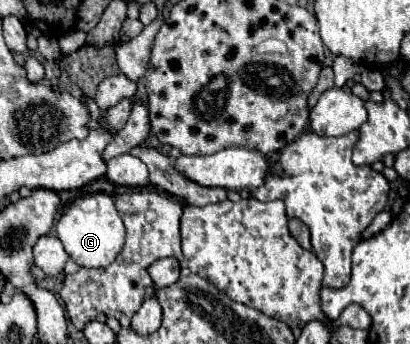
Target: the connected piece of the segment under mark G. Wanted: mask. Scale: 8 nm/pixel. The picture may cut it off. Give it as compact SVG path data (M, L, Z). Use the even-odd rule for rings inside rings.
M92 193L74 199L70 207L60 215L56 233L70 259L80 267L108 267L124 249L126 239L124 223L108 193Z

